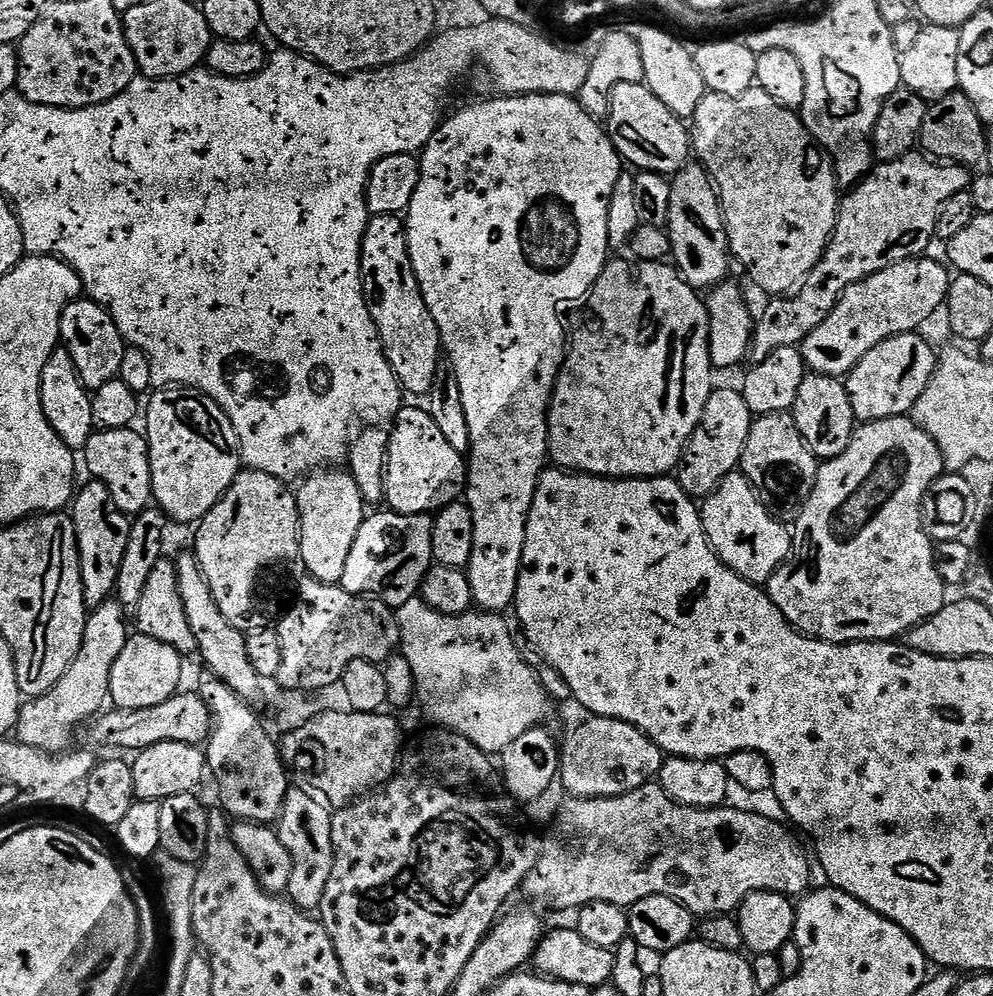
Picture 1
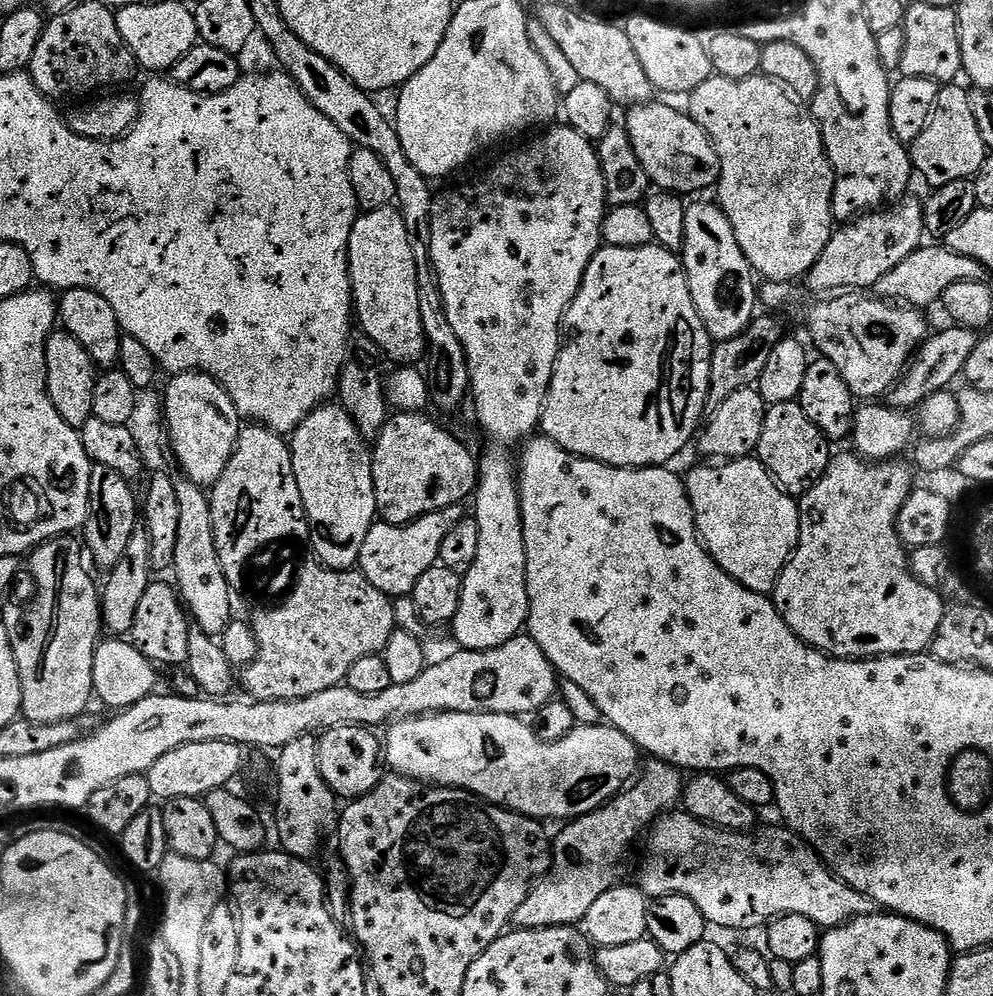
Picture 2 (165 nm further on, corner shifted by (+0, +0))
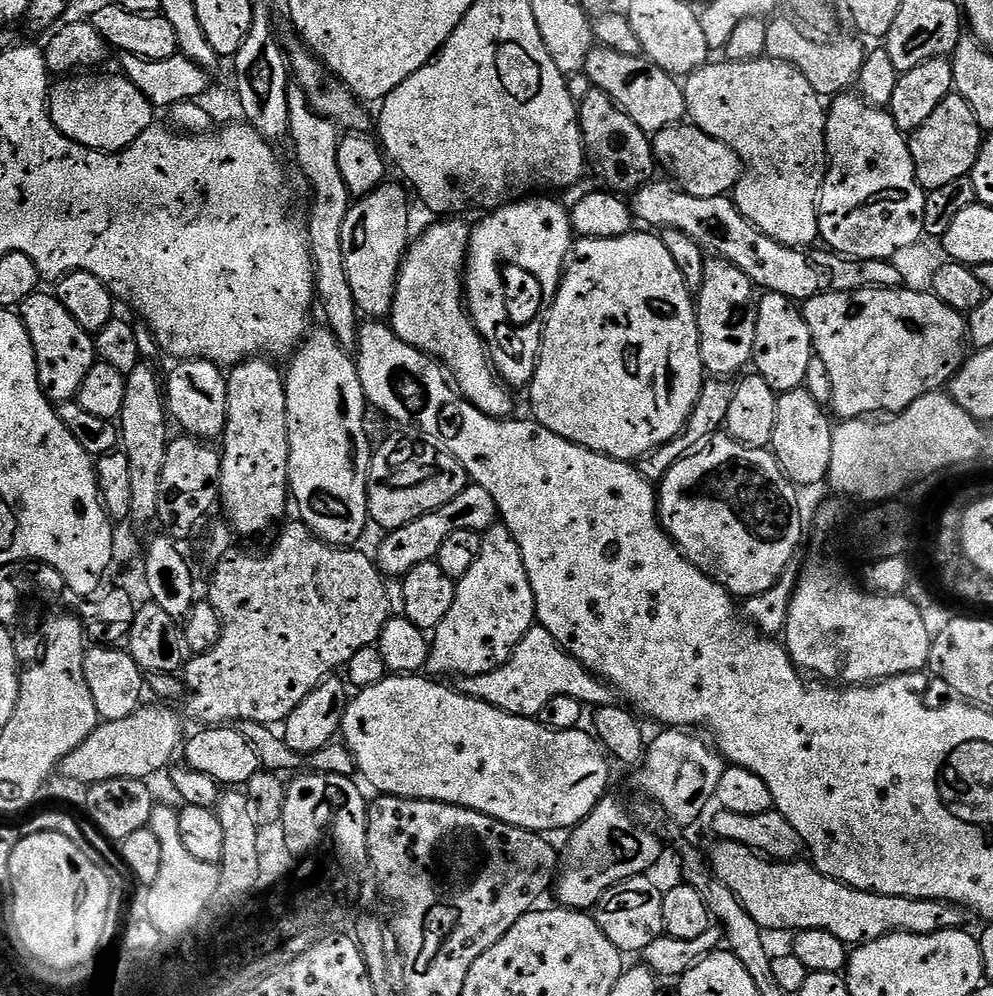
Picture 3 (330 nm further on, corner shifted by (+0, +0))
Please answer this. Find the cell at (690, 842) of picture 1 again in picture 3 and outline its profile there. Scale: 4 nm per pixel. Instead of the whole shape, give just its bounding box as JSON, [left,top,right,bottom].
[710,839,970,946]

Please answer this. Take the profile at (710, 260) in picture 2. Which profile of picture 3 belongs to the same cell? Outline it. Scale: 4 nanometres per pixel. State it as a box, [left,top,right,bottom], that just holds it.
[695,258,758,378]

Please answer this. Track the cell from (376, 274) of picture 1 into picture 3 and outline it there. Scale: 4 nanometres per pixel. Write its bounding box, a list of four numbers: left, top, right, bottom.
[342,182,410,318]

